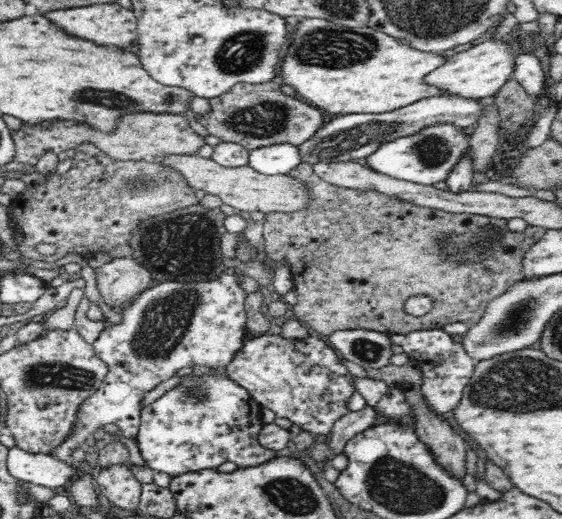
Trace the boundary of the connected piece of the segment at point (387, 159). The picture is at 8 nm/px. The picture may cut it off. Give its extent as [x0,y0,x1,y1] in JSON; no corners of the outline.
[365,124,469,185]

